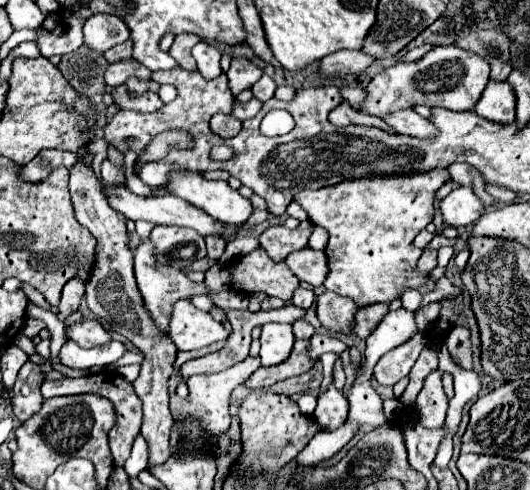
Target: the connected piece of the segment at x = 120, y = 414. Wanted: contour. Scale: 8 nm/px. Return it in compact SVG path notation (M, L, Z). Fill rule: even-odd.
M98 371L94 375L86 375L86 377L80 377L80 379L56 379L56 381L46 379L44 385L42 385L44 399L56 397L56 395L80 395L80 393L94 393L94 395L106 397L112 403L116 403L116 423L108 431L108 445L110 445L110 451L112 451L112 457L114 457L114 465L122 467L126 463L126 459L130 457L132 443L138 437L140 425L142 425L142 401L138 401L138 395L134 393L132 383L128 383L120 373Z

